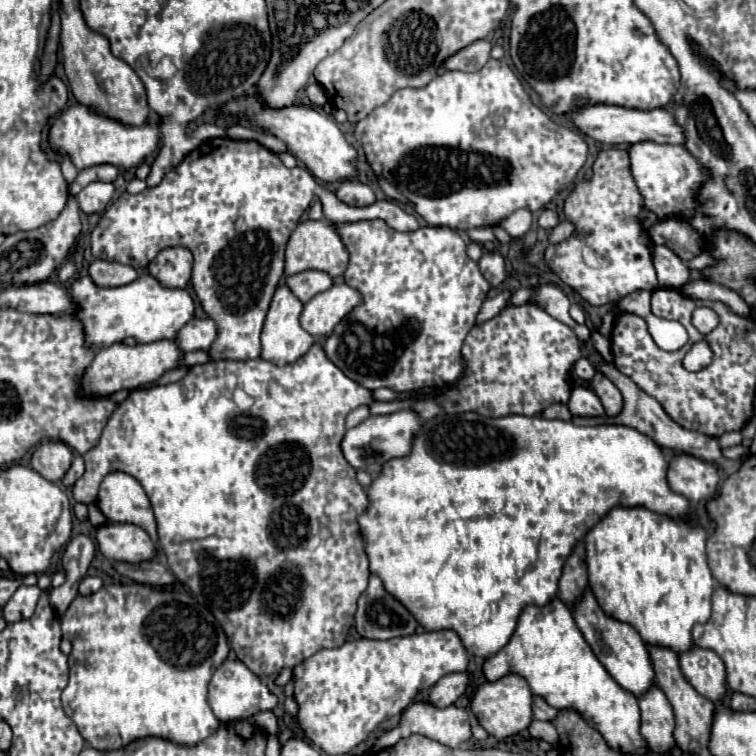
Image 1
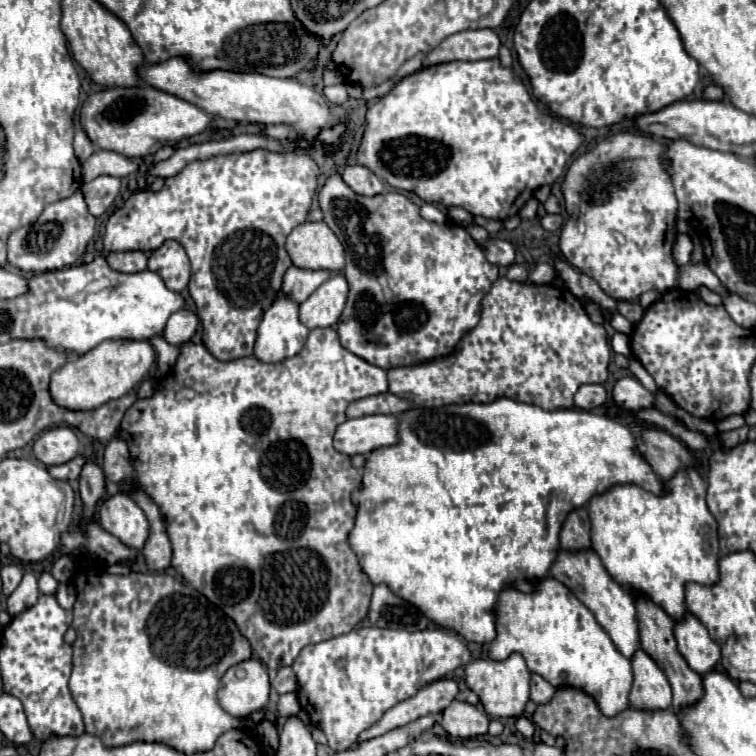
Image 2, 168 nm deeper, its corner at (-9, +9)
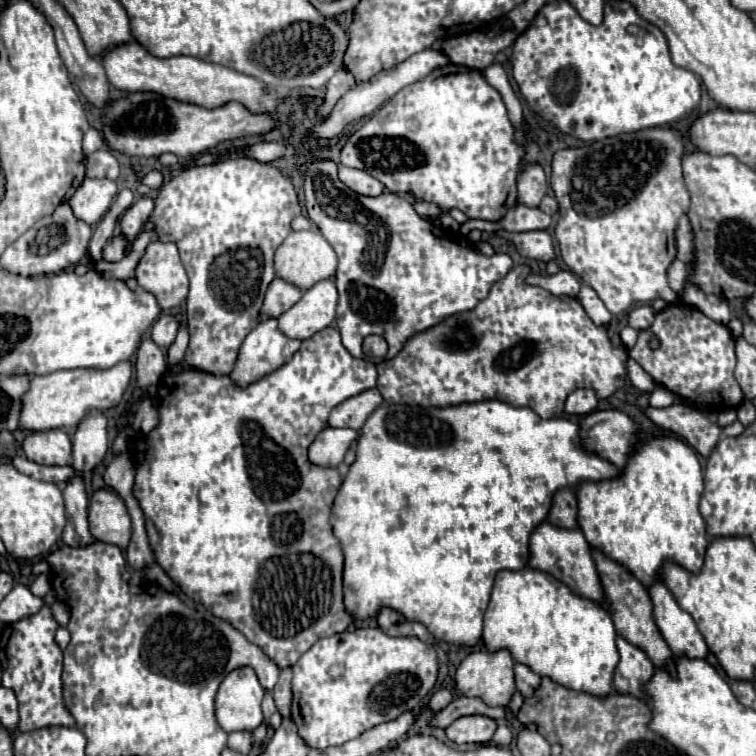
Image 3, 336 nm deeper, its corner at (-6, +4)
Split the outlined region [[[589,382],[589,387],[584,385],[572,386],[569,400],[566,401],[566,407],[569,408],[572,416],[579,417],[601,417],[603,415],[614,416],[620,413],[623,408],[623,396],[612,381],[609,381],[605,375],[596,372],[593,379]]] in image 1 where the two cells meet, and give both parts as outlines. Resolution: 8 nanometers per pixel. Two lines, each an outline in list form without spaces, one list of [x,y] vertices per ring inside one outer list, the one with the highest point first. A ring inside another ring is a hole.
[[[596,372],[593,379],[589,382],[589,388],[599,397],[606,415],[614,416],[620,413],[623,408],[623,396],[612,381],[609,381],[605,375]]]
[[[584,385],[572,386],[569,400],[566,401],[572,416],[601,417],[606,414],[599,397],[594,391]]]

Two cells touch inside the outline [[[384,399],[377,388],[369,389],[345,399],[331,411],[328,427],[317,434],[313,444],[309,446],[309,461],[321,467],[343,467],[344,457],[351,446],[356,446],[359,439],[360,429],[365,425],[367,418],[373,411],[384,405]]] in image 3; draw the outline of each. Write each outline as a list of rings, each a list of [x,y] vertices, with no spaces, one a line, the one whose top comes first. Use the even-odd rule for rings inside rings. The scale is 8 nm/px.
[[[377,388],[363,391],[336,405],[329,415],[328,426],[360,430],[373,411],[383,406],[384,403]]]
[[[328,426],[309,446],[309,461],[321,467],[343,467],[347,450],[356,446],[359,435],[360,430]]]

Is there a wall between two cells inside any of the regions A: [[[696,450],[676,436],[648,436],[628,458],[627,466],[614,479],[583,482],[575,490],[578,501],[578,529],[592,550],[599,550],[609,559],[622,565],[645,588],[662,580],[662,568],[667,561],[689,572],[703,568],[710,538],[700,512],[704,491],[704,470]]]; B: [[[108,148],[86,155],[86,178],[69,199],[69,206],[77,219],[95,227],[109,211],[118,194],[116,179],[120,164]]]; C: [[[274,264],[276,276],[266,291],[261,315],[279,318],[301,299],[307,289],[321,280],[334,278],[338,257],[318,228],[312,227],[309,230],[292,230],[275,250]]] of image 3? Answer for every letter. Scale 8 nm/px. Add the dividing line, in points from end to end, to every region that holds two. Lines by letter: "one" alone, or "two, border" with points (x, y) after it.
A: one
B: two, border (86, 178), (103, 177), (115, 180)
C: two, border (275, 276), (295, 284), (304, 291)

